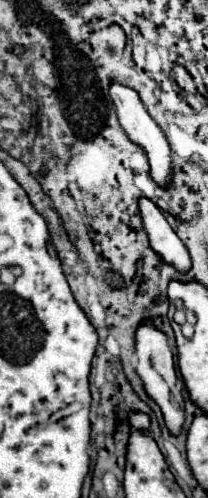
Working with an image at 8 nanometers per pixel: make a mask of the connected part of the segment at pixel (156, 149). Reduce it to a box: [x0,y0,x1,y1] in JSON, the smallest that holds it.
[110,83,172,189]

